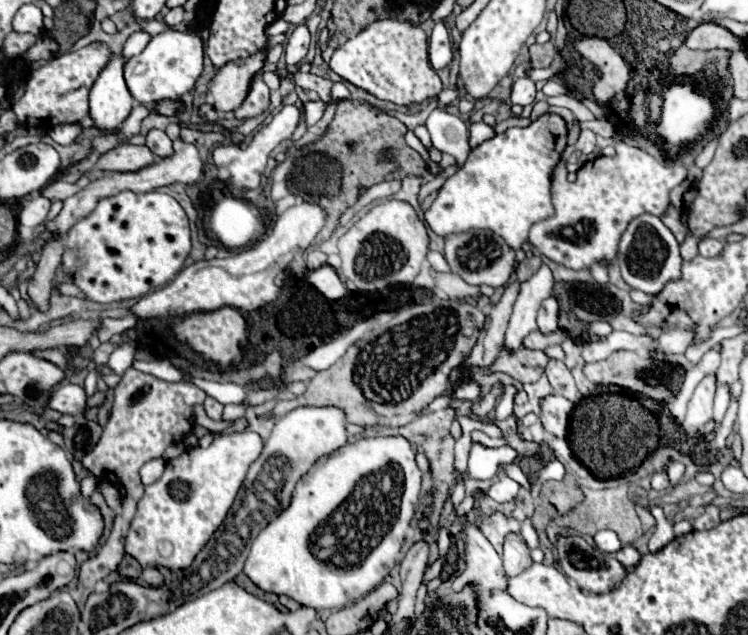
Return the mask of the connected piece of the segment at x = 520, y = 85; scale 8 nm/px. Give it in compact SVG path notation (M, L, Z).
M518 78L510 90L510 100L520 106L536 102L536 84L530 78Z

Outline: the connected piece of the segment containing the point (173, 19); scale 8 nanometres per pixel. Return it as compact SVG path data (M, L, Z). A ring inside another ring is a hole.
M172 8L172 10L168 10L166 14L164 14L164 18L162 18L162 22L166 24L166 26L176 26L176 24L180 24L184 20L184 8Z

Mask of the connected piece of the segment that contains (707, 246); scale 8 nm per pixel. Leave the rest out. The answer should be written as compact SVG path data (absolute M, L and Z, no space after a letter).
M704 238L704 240L700 240L698 250L700 250L702 256L714 258L714 256L722 254L722 250L724 250L724 242L720 242L720 240L712 240L712 238Z

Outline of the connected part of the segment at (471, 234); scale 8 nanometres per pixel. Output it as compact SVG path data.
M468 230L462 234L450 234L446 236L446 248L444 248L446 262L450 264L450 270L458 274L464 282L474 286L504 286L514 270L514 250L506 244L506 240L490 230Z

